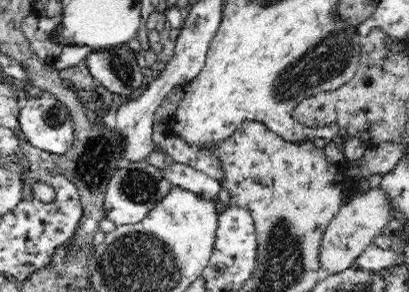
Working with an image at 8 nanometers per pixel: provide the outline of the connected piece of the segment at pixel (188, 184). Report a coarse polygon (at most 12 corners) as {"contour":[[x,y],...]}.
{"contour":[[187,164],[161,174],[173,186],[214,200],[220,181]]}

